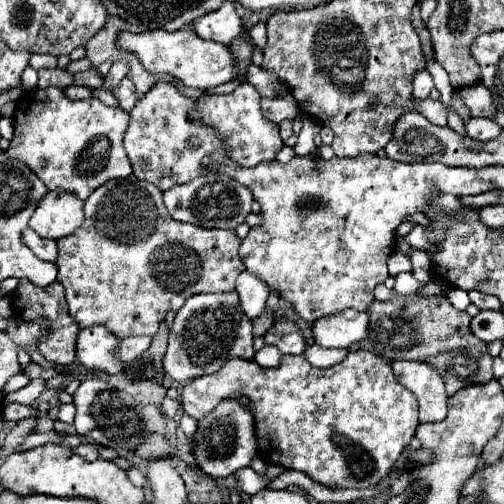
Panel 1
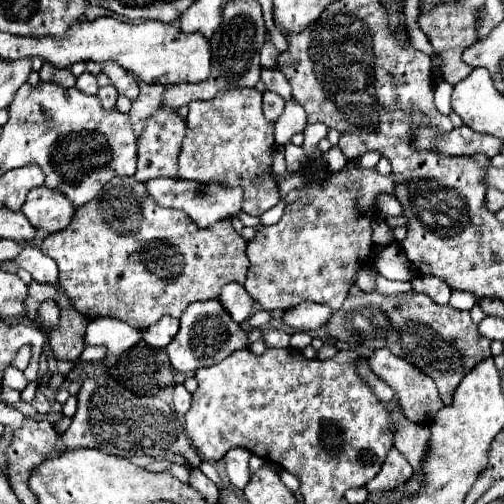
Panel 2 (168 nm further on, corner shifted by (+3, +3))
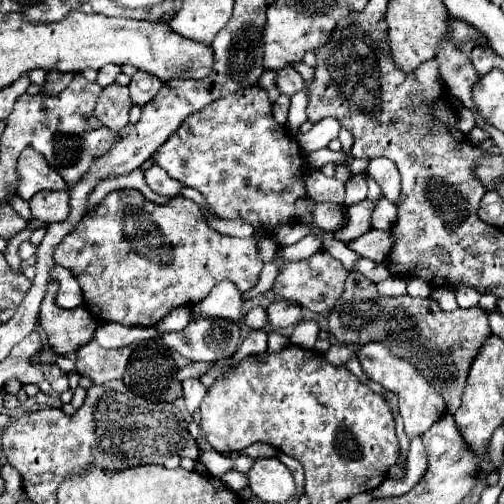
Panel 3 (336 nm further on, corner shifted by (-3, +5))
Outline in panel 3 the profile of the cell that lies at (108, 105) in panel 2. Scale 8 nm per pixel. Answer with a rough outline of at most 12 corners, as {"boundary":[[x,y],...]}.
{"boundary":[[111,83],[99,95],[95,117],[109,129],[129,123],[127,87]]}

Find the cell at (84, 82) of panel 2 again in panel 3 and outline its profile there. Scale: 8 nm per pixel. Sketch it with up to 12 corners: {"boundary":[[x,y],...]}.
{"boundary":[[107,65],[97,73],[97,85],[107,87],[121,73],[119,65]]}

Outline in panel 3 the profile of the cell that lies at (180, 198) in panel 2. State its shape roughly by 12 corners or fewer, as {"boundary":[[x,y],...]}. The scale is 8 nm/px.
{"boundary":[[157,165],[145,171],[145,181],[157,195],[177,197],[183,185]]}

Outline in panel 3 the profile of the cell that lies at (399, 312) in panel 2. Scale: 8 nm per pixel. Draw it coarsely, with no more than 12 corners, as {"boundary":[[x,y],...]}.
{"boundary":[[351,271],[329,333],[415,359],[455,413],[491,335],[479,307],[383,297]]}

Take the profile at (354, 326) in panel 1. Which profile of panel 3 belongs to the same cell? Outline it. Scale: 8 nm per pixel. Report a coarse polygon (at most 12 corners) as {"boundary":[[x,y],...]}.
{"boundary":[[281,299],[267,307],[273,327],[303,321],[303,307]]}

